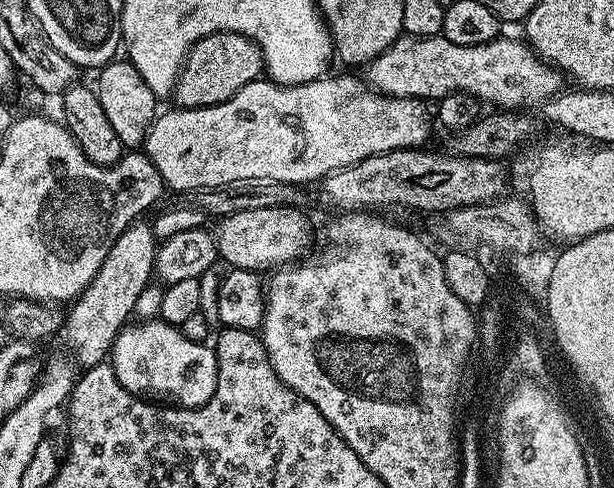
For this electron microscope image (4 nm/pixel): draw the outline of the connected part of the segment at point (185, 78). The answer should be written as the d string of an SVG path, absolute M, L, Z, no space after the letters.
M212 33L196 41L189 49L189 56L181 66L181 74L177 77L177 86L172 96L177 97L176 104L182 109L218 105L231 99L239 87L247 87L247 83L258 80L264 68L265 58L251 38L238 33Z

